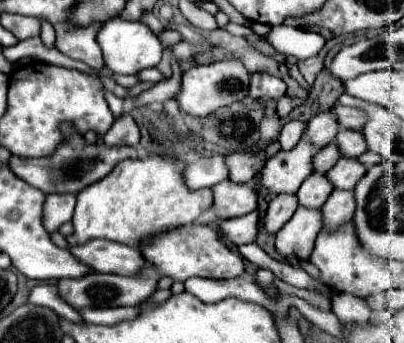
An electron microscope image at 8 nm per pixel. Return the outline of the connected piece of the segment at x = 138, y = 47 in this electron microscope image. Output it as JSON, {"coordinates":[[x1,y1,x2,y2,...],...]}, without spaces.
{"coordinates":[[112,18,112,20,104,22,96,36,96,42,102,48,104,66,108,70,112,70,114,74,138,74,140,70,154,68,160,62,162,50,164,50,164,46,156,38,156,34,148,26,144,26,140,22,130,22,124,18]]}

